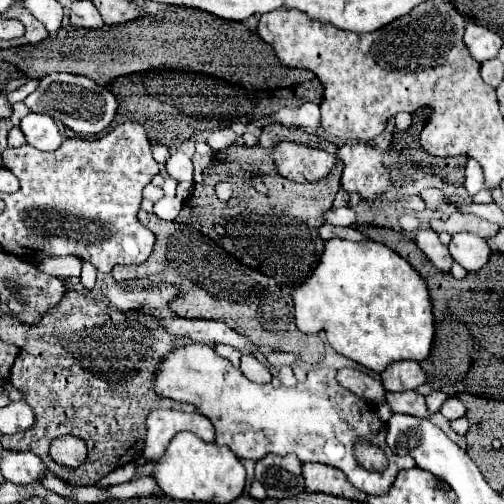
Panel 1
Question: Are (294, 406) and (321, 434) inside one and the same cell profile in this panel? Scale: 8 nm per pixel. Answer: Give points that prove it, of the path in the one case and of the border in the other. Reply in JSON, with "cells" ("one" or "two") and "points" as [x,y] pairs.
{"cells":"one","points":[[309,418]]}

